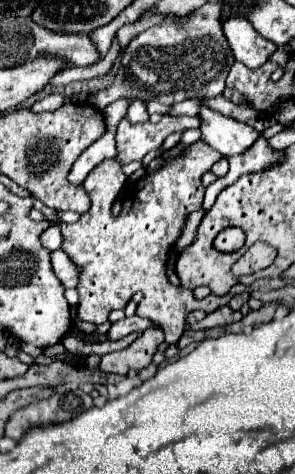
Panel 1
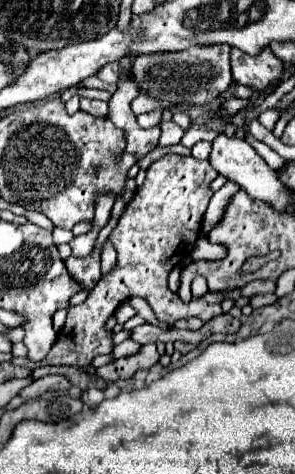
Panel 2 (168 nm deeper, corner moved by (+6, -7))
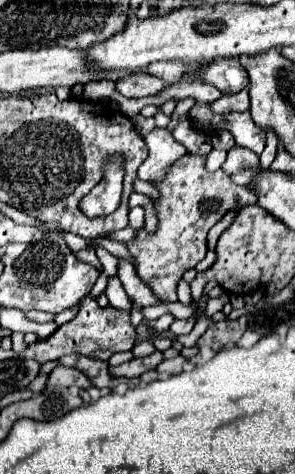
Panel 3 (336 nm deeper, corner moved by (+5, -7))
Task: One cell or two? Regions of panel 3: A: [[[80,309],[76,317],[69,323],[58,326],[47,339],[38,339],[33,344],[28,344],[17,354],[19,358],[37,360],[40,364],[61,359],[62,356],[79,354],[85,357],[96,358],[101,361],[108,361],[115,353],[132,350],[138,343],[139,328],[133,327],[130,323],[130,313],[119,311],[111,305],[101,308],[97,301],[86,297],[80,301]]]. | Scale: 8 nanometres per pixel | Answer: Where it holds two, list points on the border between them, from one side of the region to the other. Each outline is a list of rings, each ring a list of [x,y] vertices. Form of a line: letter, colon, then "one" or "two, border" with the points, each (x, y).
A: one

